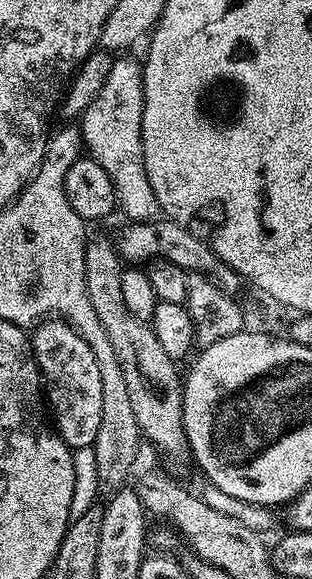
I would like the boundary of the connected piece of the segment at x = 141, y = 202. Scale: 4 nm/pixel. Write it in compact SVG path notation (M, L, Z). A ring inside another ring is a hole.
M114 58L111 69L107 73L107 81L95 93L95 101L87 105L87 109L81 114L79 126L81 129L81 141L88 158L99 161L111 177L111 185L115 185L117 194L117 206L120 214L126 215L126 220L135 223L149 223L152 219L162 214L159 205L159 197L155 197L155 189L151 189L151 181L147 177L147 165L143 161L143 67L140 62L133 59Z

